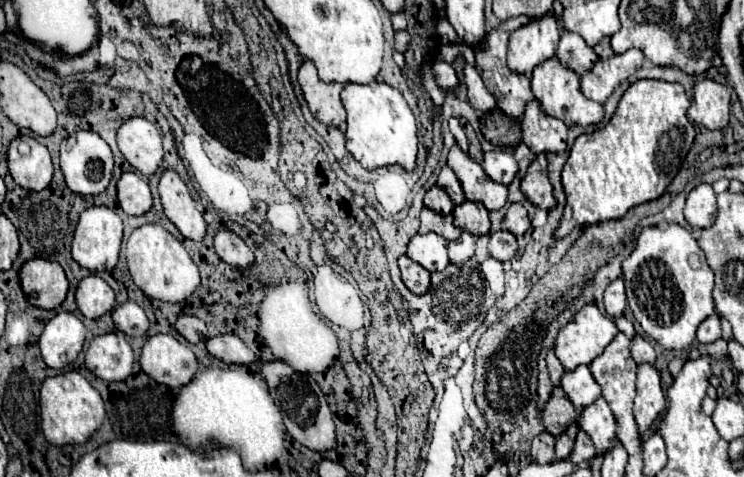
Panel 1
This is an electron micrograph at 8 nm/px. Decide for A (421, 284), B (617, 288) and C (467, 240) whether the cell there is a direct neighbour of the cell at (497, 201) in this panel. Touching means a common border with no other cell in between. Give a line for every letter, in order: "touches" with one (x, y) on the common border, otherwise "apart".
A: apart
B: apart
C: apart

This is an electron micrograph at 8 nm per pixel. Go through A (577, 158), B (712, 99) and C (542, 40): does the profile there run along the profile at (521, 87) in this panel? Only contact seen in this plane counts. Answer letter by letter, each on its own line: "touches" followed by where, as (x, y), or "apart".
A: apart
B: apart
C: touches (506, 59)

